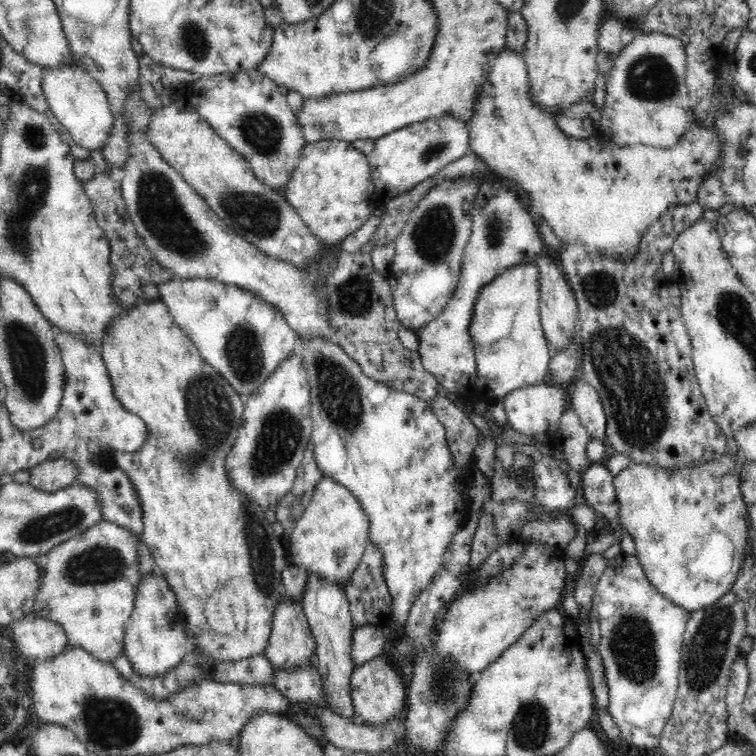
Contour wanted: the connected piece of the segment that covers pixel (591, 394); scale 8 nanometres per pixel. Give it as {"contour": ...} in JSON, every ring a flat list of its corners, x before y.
{"contour":[[580,380,572,390,570,404,586,427,588,435,594,440,605,440,606,411,598,391,590,383]]}

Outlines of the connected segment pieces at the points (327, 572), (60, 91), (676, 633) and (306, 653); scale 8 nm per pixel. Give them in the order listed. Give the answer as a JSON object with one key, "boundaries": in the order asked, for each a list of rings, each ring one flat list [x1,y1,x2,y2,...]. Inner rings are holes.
{"boundaries":[[[324,476,316,485,304,514,288,531,289,561,344,589,350,583,350,574,362,560,366,544,370,542,368,532,370,519,354,493,333,478]],[[70,64,62,68,42,68,42,90,46,94,48,105,50,105,53,119,60,124,62,131,68,131,73,142,90,150,98,150,108,142,110,130,114,126,114,115,110,110,109,99,102,85,82,66]],[[621,553,616,555,608,562,608,568,604,571,603,576,600,578,595,590,595,596,592,599,591,616,595,619,598,652,603,660,605,668,606,680,608,683,608,692,610,693,610,702,608,702,608,712,612,716,614,722,616,722,620,729,620,738,629,749,639,749,644,751,646,749,653,749,657,751,659,746,659,738,661,737,665,722,668,722,672,709,674,708,674,702,677,697,679,670,681,665,681,648,683,644,684,632,686,624,690,620,691,612,684,609,684,607,670,601,670,599,664,597,662,593,656,590,656,587,650,583,650,580,644,573,644,567,638,560,636,555,628,555]],[[285,597,280,600,274,608,274,616,272,616,272,634,266,646,265,655,270,659,274,668,282,670,282,668,301,668,308,666,316,656,316,641,301,603,294,602,293,600]]]}

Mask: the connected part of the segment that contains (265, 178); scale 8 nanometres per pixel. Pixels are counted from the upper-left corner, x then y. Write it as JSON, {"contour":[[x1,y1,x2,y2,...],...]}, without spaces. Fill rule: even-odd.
{"contour":[[258,69,238,70,234,73,216,74,210,77,198,79,193,84,190,96,185,102,194,111,200,113,200,117,206,119,212,129,220,135,236,152,246,157,254,175,260,182,268,187,286,186,290,182,290,176,294,174,302,148,306,146,306,139,302,133,302,125,298,123,298,117,290,109,287,96,280,93,279,84]]}

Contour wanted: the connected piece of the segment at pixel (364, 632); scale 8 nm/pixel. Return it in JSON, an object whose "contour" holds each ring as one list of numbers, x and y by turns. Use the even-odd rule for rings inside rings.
{"contour":[[356,625,352,636,352,661,357,666,384,652,389,633,376,625]]}

